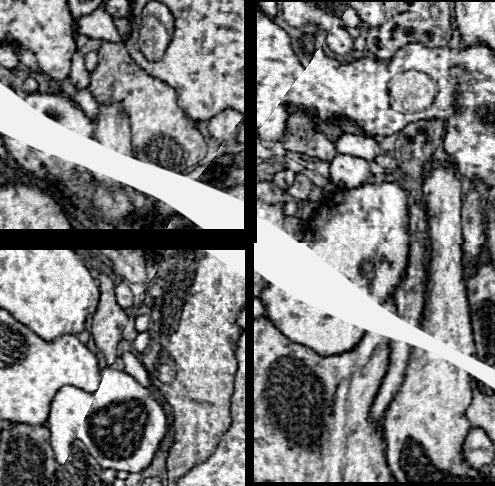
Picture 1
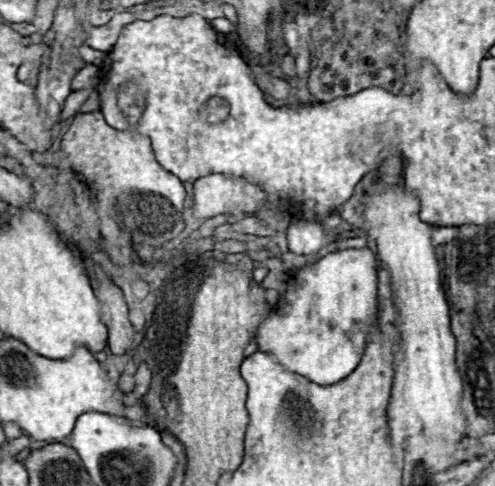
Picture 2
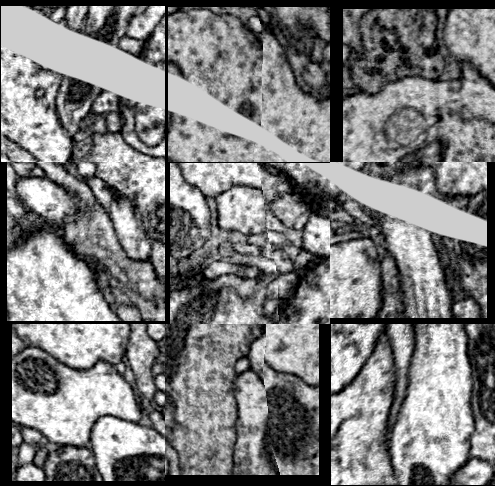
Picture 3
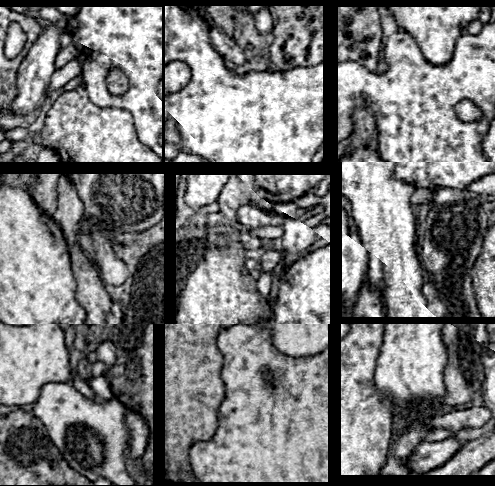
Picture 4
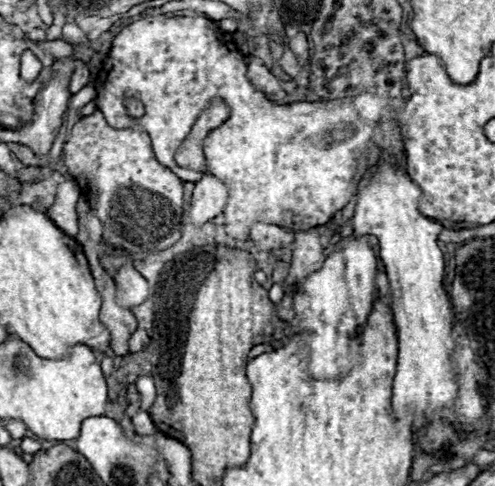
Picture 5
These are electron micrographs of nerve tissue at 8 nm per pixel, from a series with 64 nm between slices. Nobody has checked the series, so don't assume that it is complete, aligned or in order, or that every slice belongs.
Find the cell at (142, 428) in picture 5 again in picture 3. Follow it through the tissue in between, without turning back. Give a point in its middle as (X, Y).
(40, 393)

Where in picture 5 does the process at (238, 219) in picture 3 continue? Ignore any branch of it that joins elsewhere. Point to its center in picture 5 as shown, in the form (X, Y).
(207, 201)

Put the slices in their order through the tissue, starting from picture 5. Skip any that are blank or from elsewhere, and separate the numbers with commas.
5, 4, 2, 3, 1

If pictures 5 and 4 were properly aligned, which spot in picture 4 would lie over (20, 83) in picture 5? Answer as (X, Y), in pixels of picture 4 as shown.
(5, 56)

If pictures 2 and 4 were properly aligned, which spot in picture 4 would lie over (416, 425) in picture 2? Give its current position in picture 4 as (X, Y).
(403, 395)

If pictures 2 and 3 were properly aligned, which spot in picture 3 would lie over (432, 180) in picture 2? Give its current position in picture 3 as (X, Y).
(471, 161)

